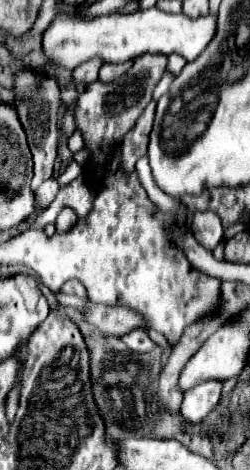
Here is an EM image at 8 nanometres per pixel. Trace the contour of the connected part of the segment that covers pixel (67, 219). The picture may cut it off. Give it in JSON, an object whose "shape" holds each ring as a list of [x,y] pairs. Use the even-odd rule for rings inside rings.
{"shape":[[[65,207],[65,209],[63,209],[59,215],[57,215],[55,222],[56,232],[59,234],[66,233],[67,231],[71,230],[71,227],[75,225],[77,220],[77,213],[75,213],[73,209]]]}

